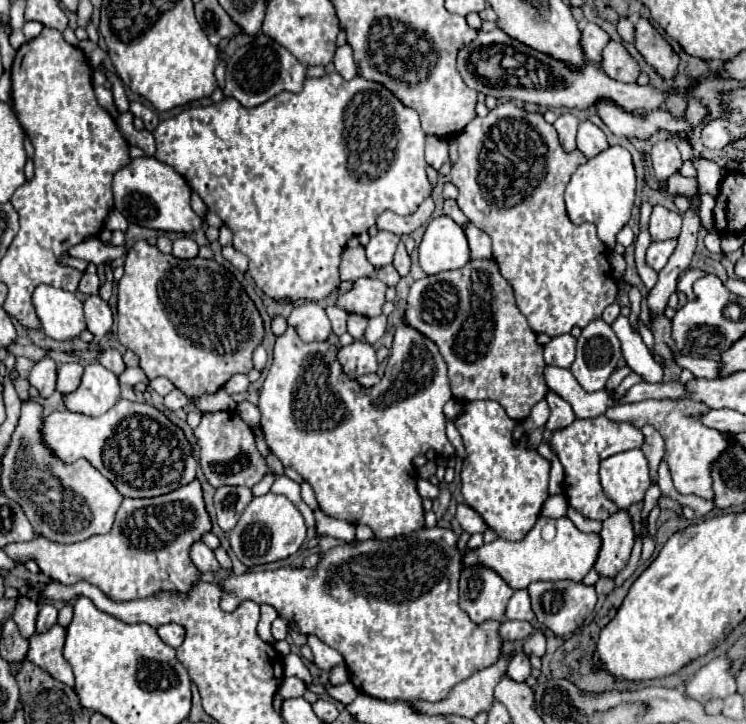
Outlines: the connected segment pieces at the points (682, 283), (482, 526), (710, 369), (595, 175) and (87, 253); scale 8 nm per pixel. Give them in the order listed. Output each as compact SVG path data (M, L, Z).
M696 268L688 270L688 272L678 280L678 292L682 292L682 294L686 296L686 300L696 300L694 292L692 292L692 284L694 284L698 278L702 278L702 276L706 276L706 272L696 270Z
M460 504L460 506L458 506L456 518L458 518L458 522L460 522L462 530L464 530L464 532L468 532L468 534L484 532L484 530L488 528L488 526L486 526L486 522L480 518L480 514L476 514L476 512L474 512L470 506L466 506L466 504Z
M680 352L674 354L674 362L680 368L690 370L696 378L716 378L716 360L708 358L694 358L694 356L684 356Z
M610 146L608 150L590 158L584 166L578 166L566 186L564 198L570 220L574 224L596 224L598 238L612 250L616 244L616 234L630 220L630 212L636 198L636 170L630 152L622 146Z
M88 238L88 240L76 244L76 246L72 246L68 250L70 256L82 258L82 260L88 260L88 262L94 262L96 266L104 264L106 260L116 260L116 258L124 256L126 252L128 252L128 246L126 244L124 246L116 246L116 248L112 248L112 246L108 248L98 238Z

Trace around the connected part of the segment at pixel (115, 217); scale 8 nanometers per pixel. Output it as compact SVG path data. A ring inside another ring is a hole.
M110 210L108 218L104 222L104 228L106 230L126 230L126 226L128 226L128 222L126 222L126 218L122 216L122 213L118 210Z

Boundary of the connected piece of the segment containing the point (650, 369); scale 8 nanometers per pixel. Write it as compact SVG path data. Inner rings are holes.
M618 316L612 322L612 330L616 332L622 344L622 356L632 372L642 376L646 382L662 382L662 368L654 362L650 350L642 342L642 336L632 328L628 318Z

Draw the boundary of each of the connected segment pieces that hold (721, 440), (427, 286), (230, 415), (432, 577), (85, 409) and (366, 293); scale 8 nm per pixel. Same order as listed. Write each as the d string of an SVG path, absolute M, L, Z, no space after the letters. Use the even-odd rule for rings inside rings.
M642 400L634 404L614 404L608 406L606 418L612 422L628 422L636 428L652 424L666 442L664 462L670 468L674 488L680 494L696 494L700 498L712 500L712 478L710 468L712 462L726 450L728 438L718 430L708 430L702 422L696 422L696 414L700 410L708 410L708 406L700 406L700 402L672 402L672 400Z
M472 260L460 270L440 272L416 280L410 286L410 294L406 302L408 306L404 314L404 324L418 330L422 336L430 338L438 346L448 366L450 388L456 400L464 400L464 402L494 400L506 410L508 418L522 422L530 414L532 406L540 402L548 392L542 374L544 370L542 346L536 342L536 334L530 330L526 318L520 314L520 310L516 310L512 288L502 278L494 260L488 262Z
M204 412L198 428L194 428L194 436L200 446L200 468L214 488L226 484L252 488L268 474L268 464L256 448L254 432L236 412Z
M422 528L408 536L388 540L354 540L330 548L320 554L316 568L278 568L262 572L246 572L242 576L228 576L220 582L224 612L234 612L240 602L252 600L256 604L270 604L290 622L300 634L318 636L322 642L338 650L346 662L350 682L364 694L380 700L428 700L440 702L448 692L470 678L474 672L492 666L502 652L502 638L498 628L502 622L486 620L476 624L458 606L458 576L460 550L458 536L450 528Z
M98 362L84 368L84 376L80 386L64 394L64 406L70 412L86 414L86 416L102 416L110 410L120 398L118 378Z
M358 278L348 292L338 292L336 306L348 314L360 314L366 318L380 316L386 302L386 284L378 278Z

